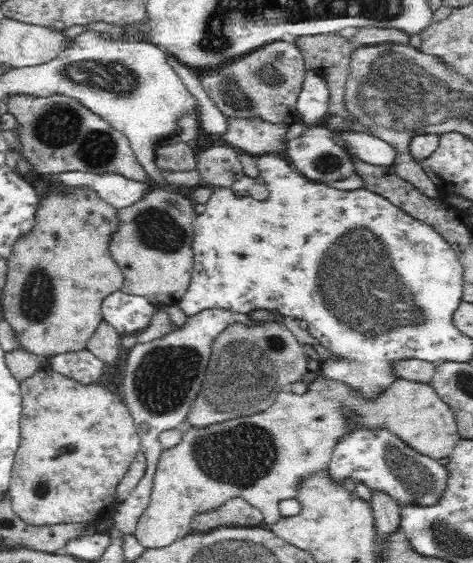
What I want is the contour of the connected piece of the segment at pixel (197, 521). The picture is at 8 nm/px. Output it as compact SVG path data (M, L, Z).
M240 497L228 498L220 506L194 513L191 518L191 528L196 532L226 525L254 527L260 524L260 512Z

